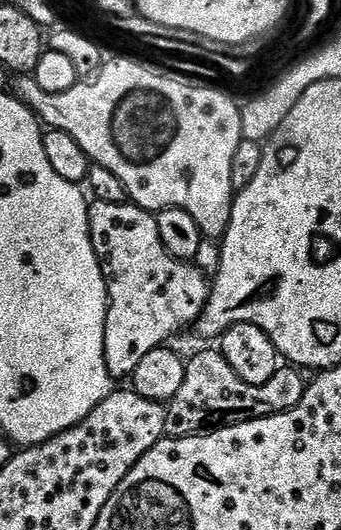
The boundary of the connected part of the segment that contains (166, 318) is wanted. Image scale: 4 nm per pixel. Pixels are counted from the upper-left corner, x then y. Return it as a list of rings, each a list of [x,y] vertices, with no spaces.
[[[92,200],[89,205],[89,235],[107,284],[105,363],[112,378],[127,379],[149,351],[164,348],[174,333],[194,326],[211,294],[209,278],[192,262],[177,259],[165,249],[165,243],[161,243],[161,231],[157,231],[156,214],[140,205],[127,201],[105,203]]]

